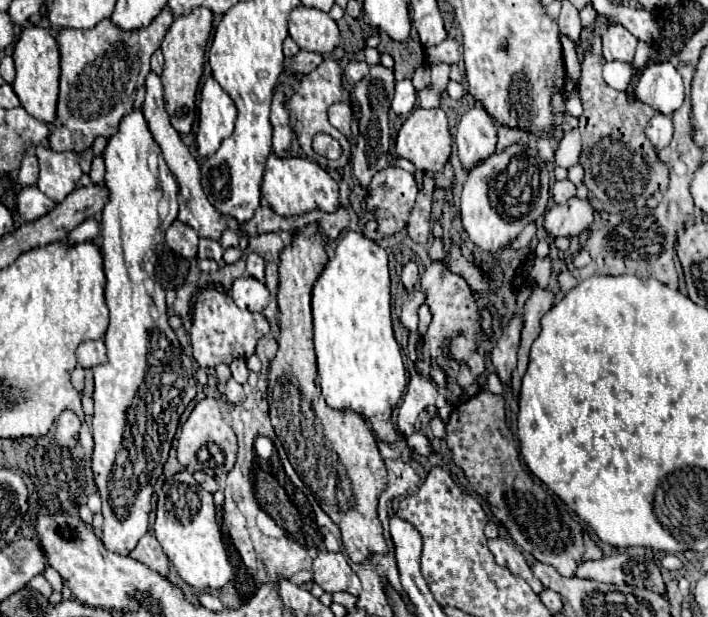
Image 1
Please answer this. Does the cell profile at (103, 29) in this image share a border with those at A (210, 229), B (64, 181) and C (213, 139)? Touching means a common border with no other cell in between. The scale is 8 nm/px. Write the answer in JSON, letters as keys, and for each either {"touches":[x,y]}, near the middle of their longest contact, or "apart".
{"A":{"touches":[146,77]},"B":{"touches":[61,150]},"C":"apart"}

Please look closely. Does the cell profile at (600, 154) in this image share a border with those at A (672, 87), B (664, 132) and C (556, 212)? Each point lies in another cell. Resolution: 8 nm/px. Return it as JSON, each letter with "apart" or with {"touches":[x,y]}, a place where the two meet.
{"A":{"touches":[644,104]},"B":{"touches":[645,135]},"C":{"touches":[592,205]}}

